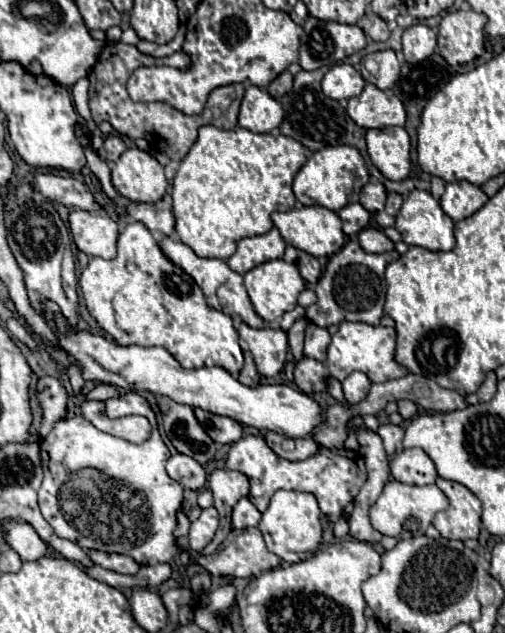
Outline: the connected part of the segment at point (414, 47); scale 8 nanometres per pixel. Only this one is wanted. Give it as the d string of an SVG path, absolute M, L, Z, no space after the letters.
M418 23L404 29L402 51L408 63L420 63L422 59L430 57L434 49L436 49L436 33L430 27Z

